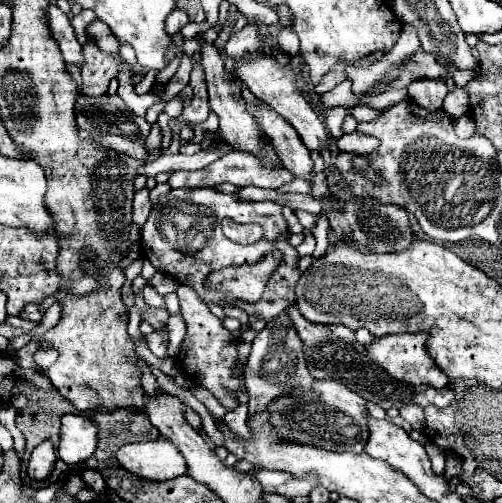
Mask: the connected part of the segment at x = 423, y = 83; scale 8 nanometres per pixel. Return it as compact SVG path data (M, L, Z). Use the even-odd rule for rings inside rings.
M442 78L416 80L408 86L410 98L428 110L440 110L442 108L442 100L444 100L446 90L448 90L448 86Z

